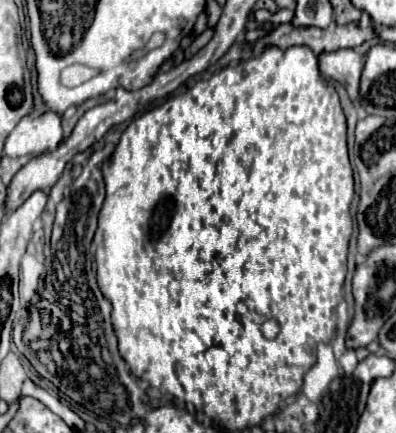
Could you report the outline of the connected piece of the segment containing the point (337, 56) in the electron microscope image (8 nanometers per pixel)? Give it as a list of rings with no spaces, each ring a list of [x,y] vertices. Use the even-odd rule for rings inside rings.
[[[336,50],[336,52],[328,52],[328,54],[324,52],[318,56],[320,72],[326,78],[346,84],[346,90],[354,104],[358,104],[360,74],[364,68],[364,62],[360,64],[360,60],[362,60],[362,56],[356,54],[354,50]]]

